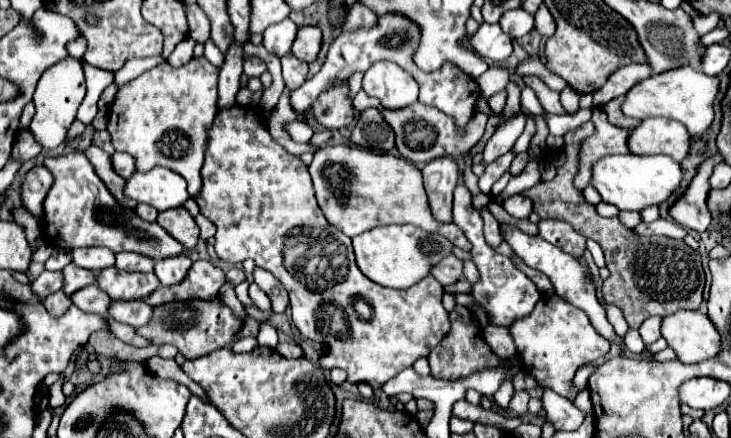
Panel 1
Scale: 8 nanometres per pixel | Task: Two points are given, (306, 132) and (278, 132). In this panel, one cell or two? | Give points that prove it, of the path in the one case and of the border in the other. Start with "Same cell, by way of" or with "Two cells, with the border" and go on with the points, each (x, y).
Two cells, with the border (296, 119), (294, 122), (287, 124), (287, 132), (289, 132), (291, 138), (295, 142), (309, 143)

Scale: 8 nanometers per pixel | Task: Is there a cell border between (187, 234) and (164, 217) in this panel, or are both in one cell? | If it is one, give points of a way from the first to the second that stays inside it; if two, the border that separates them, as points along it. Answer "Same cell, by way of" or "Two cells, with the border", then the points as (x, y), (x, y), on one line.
Same cell, by way of (177, 221)

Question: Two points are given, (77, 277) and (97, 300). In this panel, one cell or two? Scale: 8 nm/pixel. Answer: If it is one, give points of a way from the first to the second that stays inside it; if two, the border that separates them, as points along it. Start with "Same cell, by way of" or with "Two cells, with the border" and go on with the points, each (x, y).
Two cells, with the border (71, 297), (75, 292), (81, 290), (81, 288), (85, 288), (85, 286), (90, 286), (91, 284), (97, 284)

